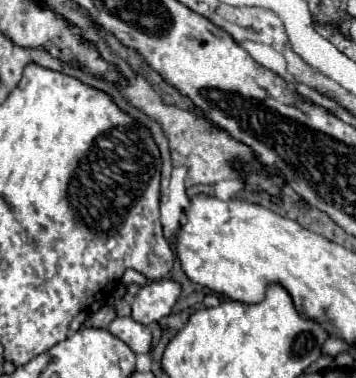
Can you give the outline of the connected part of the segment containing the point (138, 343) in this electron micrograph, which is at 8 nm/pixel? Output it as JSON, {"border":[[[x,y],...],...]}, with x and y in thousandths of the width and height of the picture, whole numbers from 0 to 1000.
{"border":[[[323,839],[306,860],[306,881],[351,902],[379,934],[424,929],[424,870],[413,860],[374,849],[368,839]]]}

